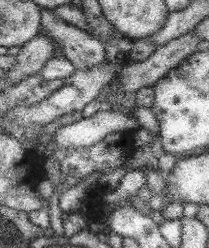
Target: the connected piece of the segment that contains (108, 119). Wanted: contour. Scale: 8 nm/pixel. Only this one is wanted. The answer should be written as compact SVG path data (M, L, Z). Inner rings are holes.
M98 111L90 118L62 126L55 134L57 144L62 147L90 147L101 142L107 134L119 131L137 131L140 128L137 119L129 118L116 111Z

